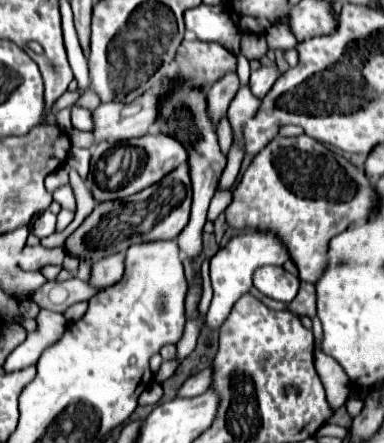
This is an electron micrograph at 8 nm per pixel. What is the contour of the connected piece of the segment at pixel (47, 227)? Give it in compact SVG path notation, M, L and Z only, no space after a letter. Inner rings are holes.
M45 210L43 214L39 214L33 220L33 234L39 234L39 238L49 236L49 234L55 232L55 224L57 224L57 216L51 214L49 210Z

